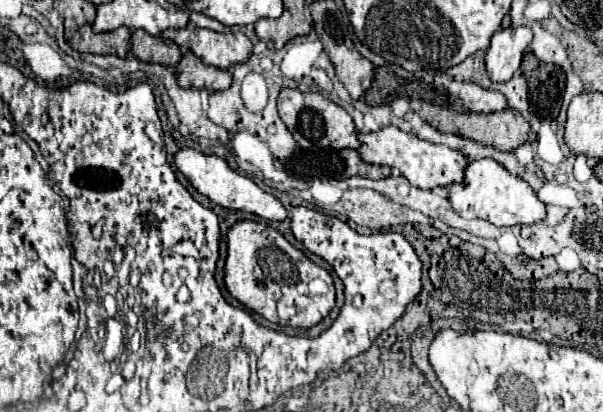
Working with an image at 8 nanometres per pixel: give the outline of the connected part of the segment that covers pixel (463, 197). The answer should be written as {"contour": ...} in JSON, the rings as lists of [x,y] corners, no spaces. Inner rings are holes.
{"contour":[[[479,159],[471,161],[465,169],[465,185],[451,185],[449,187],[449,201],[453,209],[463,219],[485,219],[497,227],[511,227],[511,225],[531,225],[541,223],[547,217],[545,203],[537,197],[537,193],[523,181],[503,169],[497,161]]]}

